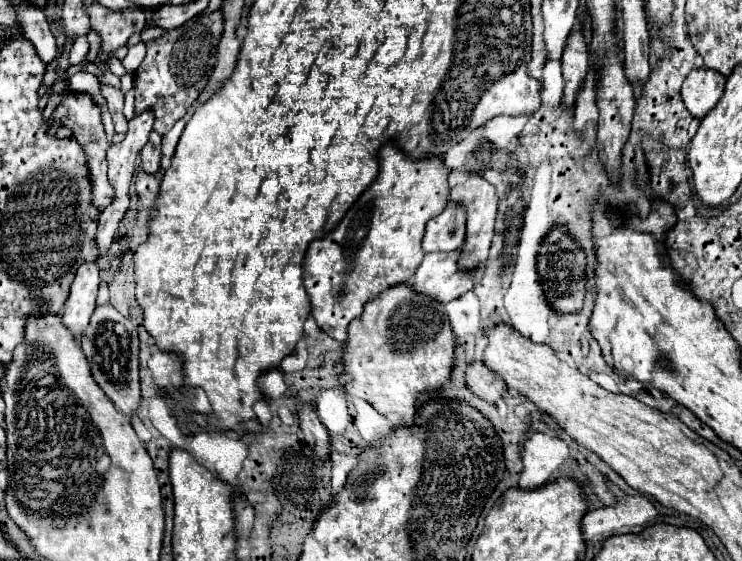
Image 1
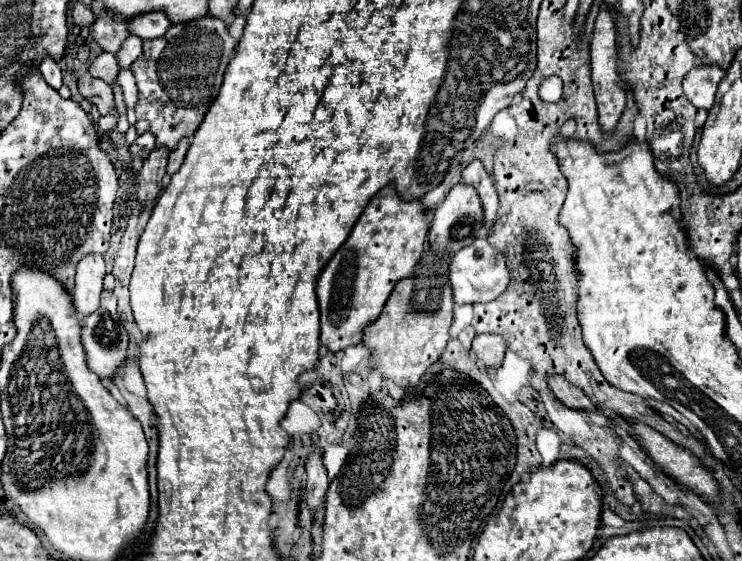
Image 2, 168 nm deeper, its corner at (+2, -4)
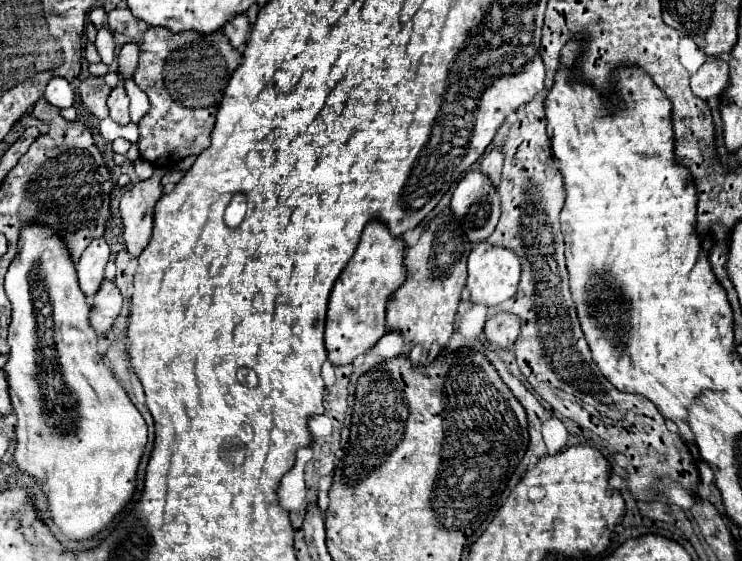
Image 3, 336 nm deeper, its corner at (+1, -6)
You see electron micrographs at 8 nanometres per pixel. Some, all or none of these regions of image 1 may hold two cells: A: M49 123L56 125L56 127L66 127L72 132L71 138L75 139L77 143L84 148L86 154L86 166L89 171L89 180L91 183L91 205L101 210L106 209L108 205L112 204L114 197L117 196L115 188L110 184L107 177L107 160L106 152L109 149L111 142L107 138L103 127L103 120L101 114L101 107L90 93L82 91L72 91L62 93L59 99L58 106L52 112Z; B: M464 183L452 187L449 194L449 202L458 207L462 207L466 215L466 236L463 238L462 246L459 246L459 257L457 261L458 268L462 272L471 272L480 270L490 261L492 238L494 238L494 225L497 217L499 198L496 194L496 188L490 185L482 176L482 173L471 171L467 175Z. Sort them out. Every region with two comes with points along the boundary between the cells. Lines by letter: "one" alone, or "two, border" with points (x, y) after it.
A: one
B: one

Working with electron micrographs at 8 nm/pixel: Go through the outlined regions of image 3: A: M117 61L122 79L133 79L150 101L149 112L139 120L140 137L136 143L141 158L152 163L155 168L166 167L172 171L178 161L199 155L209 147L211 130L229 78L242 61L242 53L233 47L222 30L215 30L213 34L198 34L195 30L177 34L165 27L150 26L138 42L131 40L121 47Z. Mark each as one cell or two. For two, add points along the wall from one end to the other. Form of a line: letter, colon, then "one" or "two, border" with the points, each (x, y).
A: two, border (138, 42), (138, 63), (132, 78)

